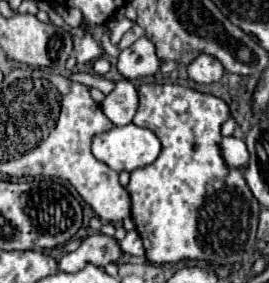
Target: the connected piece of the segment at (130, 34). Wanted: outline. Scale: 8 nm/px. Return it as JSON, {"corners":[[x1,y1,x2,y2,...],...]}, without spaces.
{"corners":[[134,24,134,28,128,30,128,32,122,36,122,40,118,42,118,48,120,48,120,50,122,50,122,48,128,48,128,46,134,44,142,34,144,34,144,28,140,28,138,24]]}

